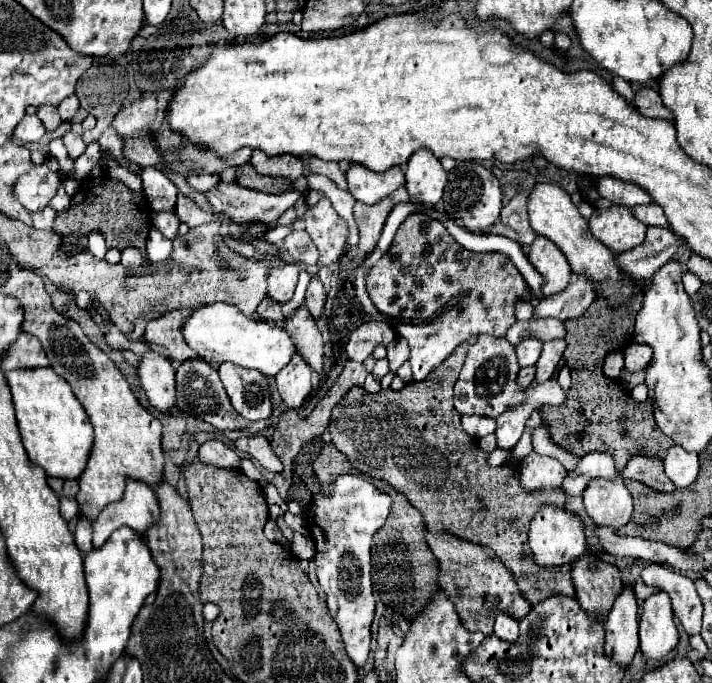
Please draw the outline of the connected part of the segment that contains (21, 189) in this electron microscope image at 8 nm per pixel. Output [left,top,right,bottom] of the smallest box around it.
[14,164,60,212]

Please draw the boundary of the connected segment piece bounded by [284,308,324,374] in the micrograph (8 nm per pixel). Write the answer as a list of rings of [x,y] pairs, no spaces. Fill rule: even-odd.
[[[296,308],[288,318],[284,318],[284,330],[296,342],[298,352],[306,358],[306,362],[322,374],[322,334],[316,326],[316,320],[306,308]]]

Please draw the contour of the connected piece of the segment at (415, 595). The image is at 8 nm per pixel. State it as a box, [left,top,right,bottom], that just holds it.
[372,482,440,618]

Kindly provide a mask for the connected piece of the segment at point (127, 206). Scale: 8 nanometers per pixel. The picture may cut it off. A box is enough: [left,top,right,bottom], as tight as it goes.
[54,174,150,252]

